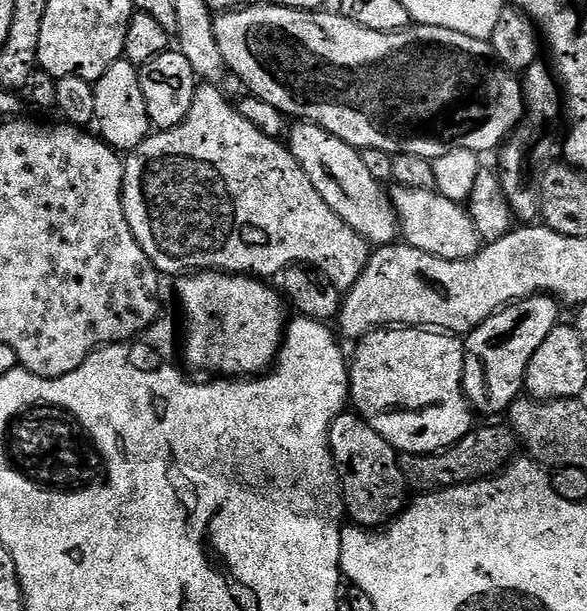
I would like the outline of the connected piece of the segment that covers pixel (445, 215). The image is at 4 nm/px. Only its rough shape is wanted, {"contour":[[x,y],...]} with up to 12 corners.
{"contour":[[398,185],[400,237],[454,262],[481,237],[462,203]]}

